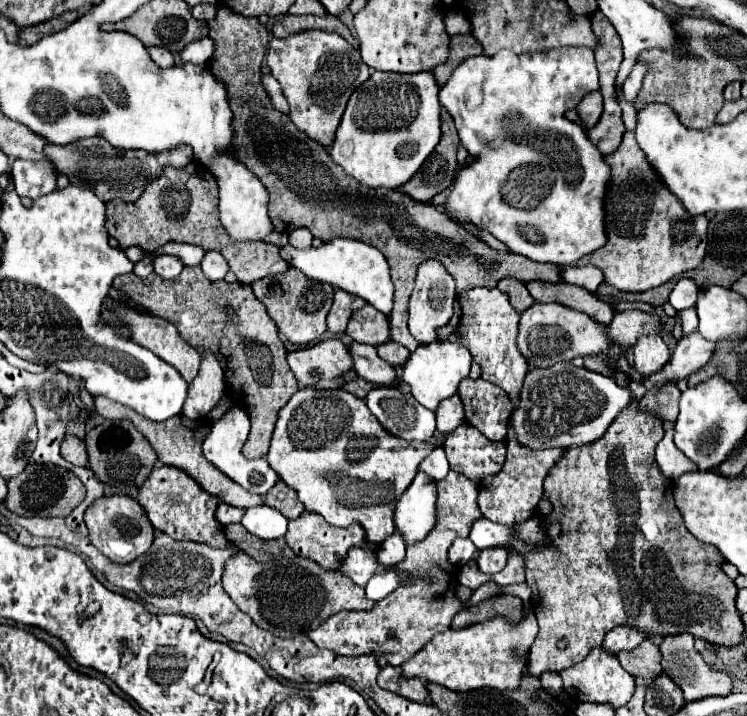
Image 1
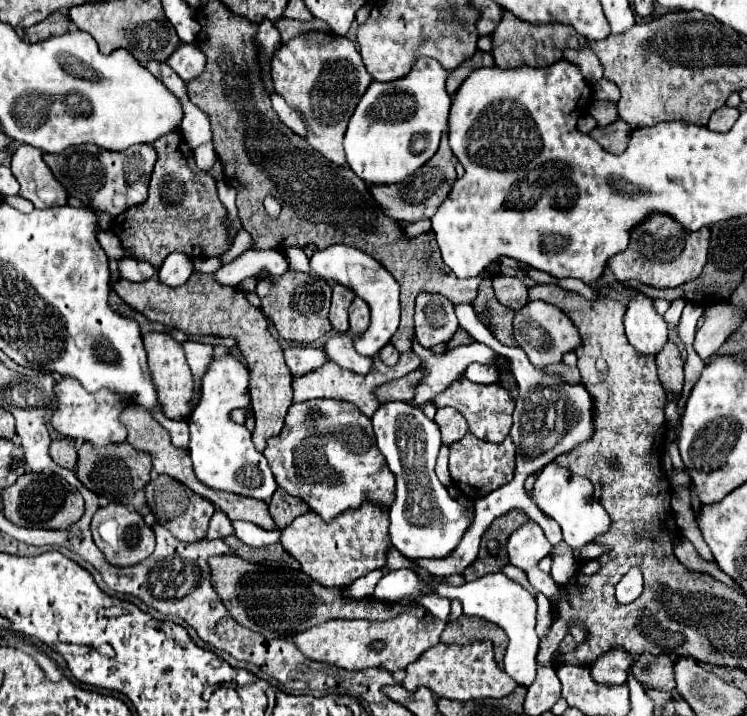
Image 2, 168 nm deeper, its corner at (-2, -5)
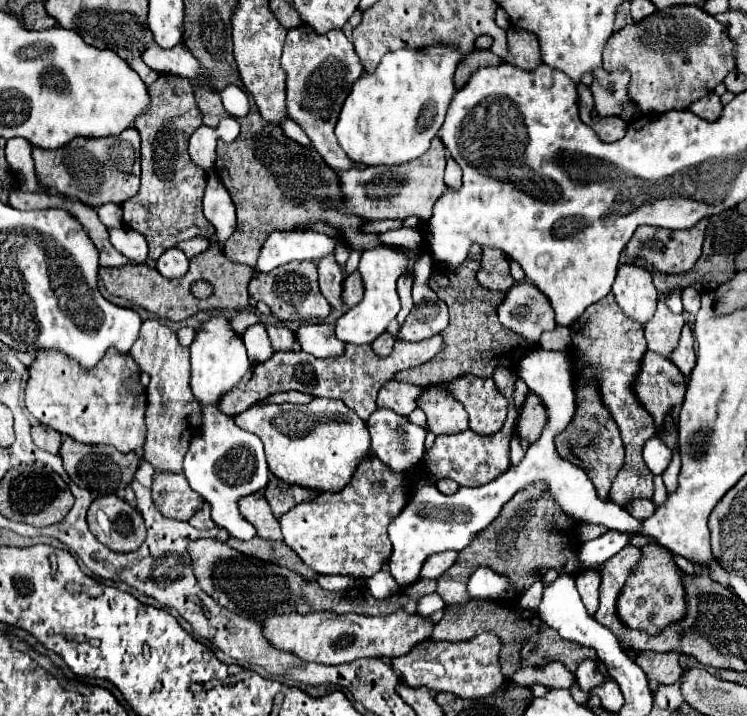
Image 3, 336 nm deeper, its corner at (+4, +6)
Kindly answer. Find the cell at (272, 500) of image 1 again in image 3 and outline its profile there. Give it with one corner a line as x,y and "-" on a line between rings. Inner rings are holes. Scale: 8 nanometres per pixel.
271,478
267,488
265,488
265,498
269,500
269,506
273,508
273,514
277,518
281,518
293,506
297,506
301,502
309,502
309,500
317,498
319,494
321,492
317,492
317,490
303,488
303,486
297,486
297,484
287,484
279,478

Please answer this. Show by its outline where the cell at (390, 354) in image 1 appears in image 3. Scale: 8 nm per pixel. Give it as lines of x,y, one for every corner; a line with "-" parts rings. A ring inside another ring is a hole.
383,332
383,334
371,344
371,348
373,348
373,352
375,352
377,356
389,356
389,352
393,350
393,344
395,344
395,338
393,338
389,332

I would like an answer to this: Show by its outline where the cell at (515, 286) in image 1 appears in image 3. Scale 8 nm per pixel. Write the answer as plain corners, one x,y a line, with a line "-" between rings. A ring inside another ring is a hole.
485,246
483,258
481,258
481,268
477,272
477,280
481,282
481,286
485,286
489,290
507,292
515,284
511,272
509,272
507,256
497,248

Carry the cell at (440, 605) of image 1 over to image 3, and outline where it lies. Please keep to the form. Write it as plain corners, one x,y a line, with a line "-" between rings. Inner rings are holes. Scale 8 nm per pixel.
403,610
389,614
389,616
359,616
359,614
335,614
335,612
309,612
309,614
277,614
277,616
267,616
263,620
263,638
277,650
291,652
297,658
305,662
317,662
317,664
343,664
343,662
353,662
357,658
395,658
407,654
417,642
431,638
431,628
433,624
429,618
419,616
419,614
407,614

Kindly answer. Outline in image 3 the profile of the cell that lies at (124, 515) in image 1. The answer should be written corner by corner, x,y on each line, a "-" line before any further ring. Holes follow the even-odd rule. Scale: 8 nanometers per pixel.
101,496
93,500
87,514
87,522
89,522
89,530
97,536
97,540
113,552
137,550
145,542
143,516
137,510
133,510
125,500
119,500
117,496
-
97,510
103,510
113,522
109,534
105,534
97,524
95,520

